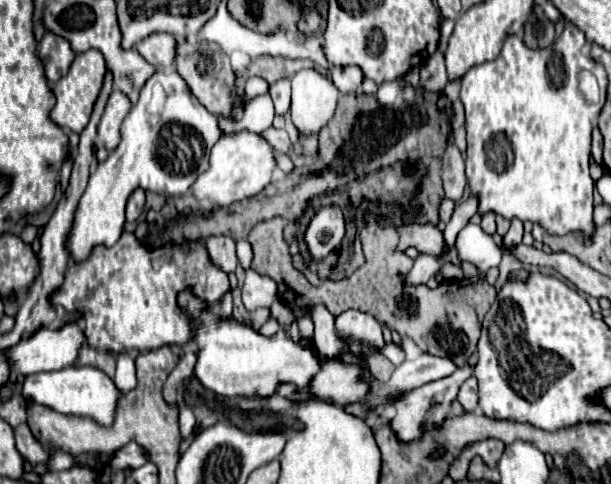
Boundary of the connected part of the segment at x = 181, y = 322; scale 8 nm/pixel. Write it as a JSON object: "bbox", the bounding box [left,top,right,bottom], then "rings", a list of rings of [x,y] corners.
{"bbox":[50,232,230,352],"rings":[[[124,232],[118,244],[114,244],[114,248],[94,248],[94,256],[90,256],[86,264],[68,264],[64,284],[60,290],[54,290],[50,294],[50,302],[54,308],[62,306],[68,312],[82,314],[86,324],[86,336],[90,336],[92,348],[106,352],[120,352],[122,348],[148,352],[168,344],[182,346],[188,338],[192,338],[192,322],[176,304],[176,294],[186,286],[190,286],[192,292],[210,306],[222,300],[222,296],[230,290],[228,274],[210,260],[208,250],[200,240],[152,248],[146,242],[138,240],[134,232]]]}

